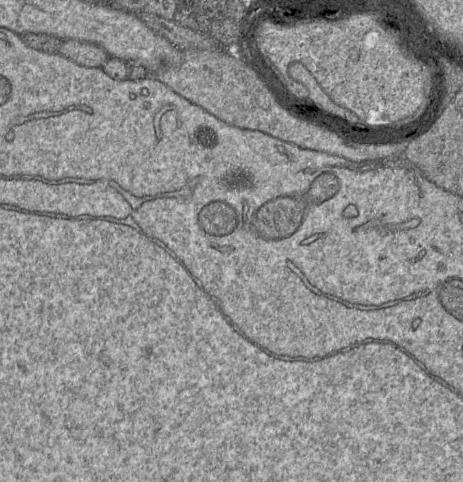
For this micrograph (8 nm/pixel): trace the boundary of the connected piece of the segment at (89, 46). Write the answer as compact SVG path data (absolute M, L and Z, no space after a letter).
M66 39L61 41L58 53L80 66L101 68L110 58L109 54L96 44L75 39Z

